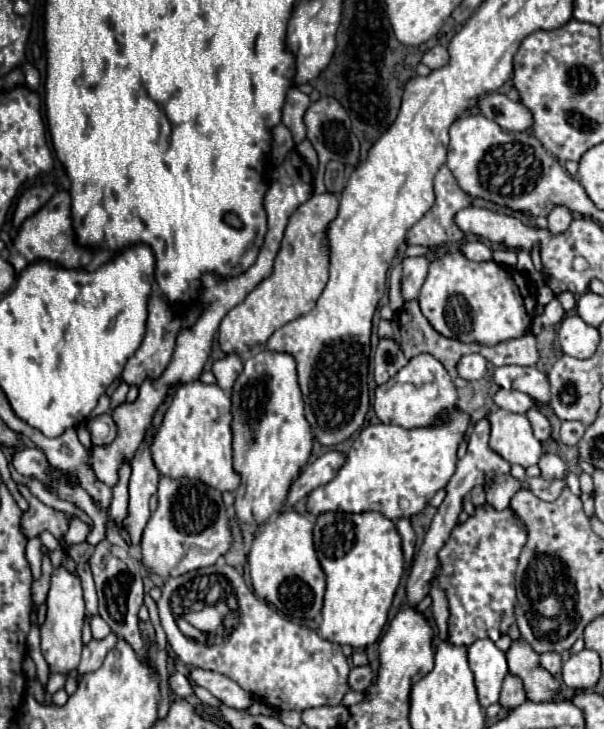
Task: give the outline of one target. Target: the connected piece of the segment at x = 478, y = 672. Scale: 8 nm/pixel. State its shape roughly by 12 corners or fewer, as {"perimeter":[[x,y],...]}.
{"perimeter":[[488,638],[468,646],[478,700],[496,704],[506,656]]}

